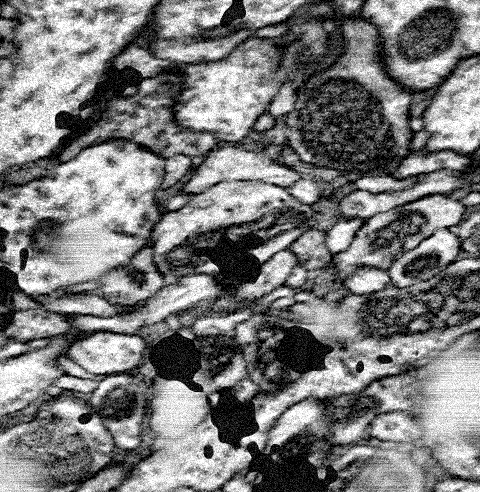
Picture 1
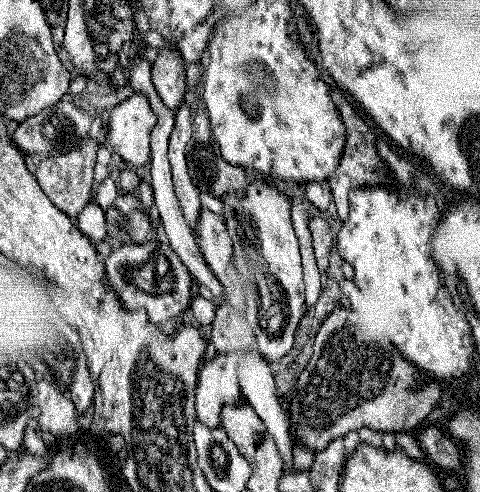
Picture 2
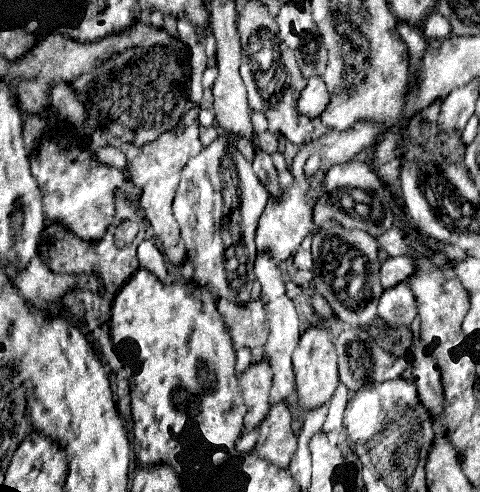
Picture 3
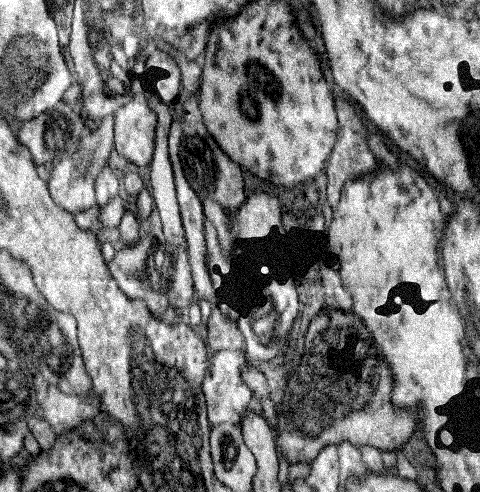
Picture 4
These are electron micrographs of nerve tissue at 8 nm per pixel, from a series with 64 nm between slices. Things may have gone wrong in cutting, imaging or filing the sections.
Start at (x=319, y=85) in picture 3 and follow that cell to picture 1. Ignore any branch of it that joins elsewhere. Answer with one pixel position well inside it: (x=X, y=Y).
(x=364, y=280)

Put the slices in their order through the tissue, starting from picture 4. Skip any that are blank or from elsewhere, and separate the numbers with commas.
4, 2, 1, 3

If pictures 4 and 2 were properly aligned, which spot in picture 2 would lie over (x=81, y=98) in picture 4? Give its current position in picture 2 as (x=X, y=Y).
(x=73, y=95)

